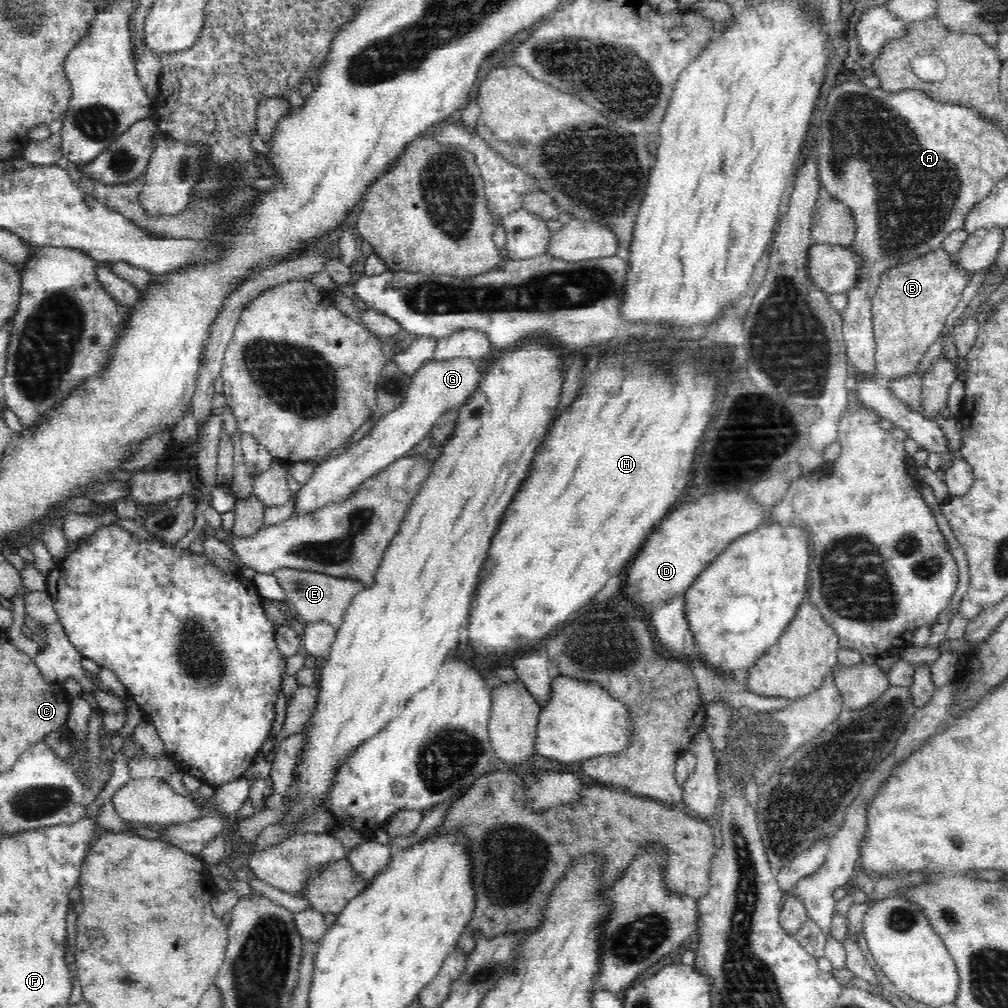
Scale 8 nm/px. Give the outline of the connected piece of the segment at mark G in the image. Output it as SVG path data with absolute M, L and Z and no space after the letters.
M464 327L439 338L433 357L424 361L413 372L405 399L400 403L400 406L381 416L368 436L350 445L346 450L330 456L315 468L308 482L301 485L300 490L294 496L295 505L293 514L311 513L326 503L349 497L356 490L356 487L359 487L364 481L367 481L376 473L388 468L388 465L409 454L416 444L427 438L427 435L434 428L436 421L445 412L448 412L452 408L460 407L466 402L471 392L475 389L477 382L481 379L477 363L488 356L490 346L490 335L482 329L478 329L478 327Z

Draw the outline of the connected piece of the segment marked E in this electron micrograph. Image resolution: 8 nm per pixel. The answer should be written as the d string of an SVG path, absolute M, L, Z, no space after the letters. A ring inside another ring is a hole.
M284 568L276 570L273 575L286 593L285 602L300 622L307 624L324 621L331 624L336 631L340 629L351 600L365 588L356 580L336 578L318 572Z

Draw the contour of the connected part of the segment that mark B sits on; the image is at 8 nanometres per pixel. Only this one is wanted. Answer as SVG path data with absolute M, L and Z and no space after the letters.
M942 248L881 272L880 284L871 300L876 370L880 380L886 383L915 372L919 358L935 343L973 275Z

